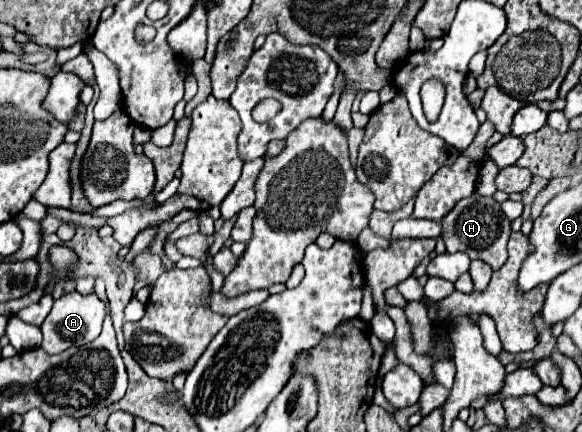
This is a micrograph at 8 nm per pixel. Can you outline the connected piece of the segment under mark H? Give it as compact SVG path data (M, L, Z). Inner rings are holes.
M475 192L473 196L459 200L459 204L441 220L441 238L447 246L447 252L467 252L471 260L479 258L491 264L493 270L499 270L507 260L507 240L511 234L509 224L511 222L503 216L501 206L493 198L485 198Z

